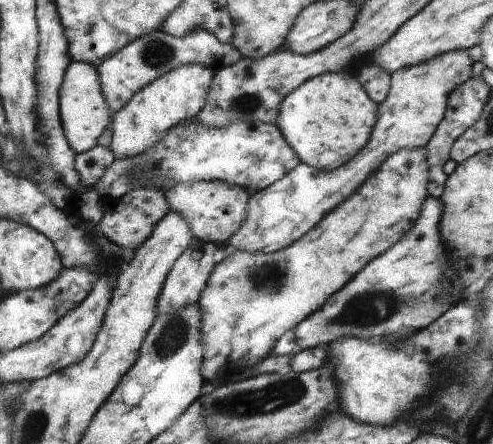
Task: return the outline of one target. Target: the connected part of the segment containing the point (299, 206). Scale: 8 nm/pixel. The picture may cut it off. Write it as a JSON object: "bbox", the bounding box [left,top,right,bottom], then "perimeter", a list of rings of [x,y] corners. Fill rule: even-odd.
{"bbox":[228,50,472,254],"perimeter":[[[453,50],[395,70],[391,73],[389,93],[385,101],[378,104],[377,123],[365,147],[347,163],[332,170],[320,170],[300,161],[274,186],[254,193],[248,199],[245,221],[228,239],[229,243],[238,251],[269,254],[303,237],[327,213],[355,193],[389,156],[400,149],[427,145],[443,119],[450,93],[472,77],[472,65],[466,51]]]}

